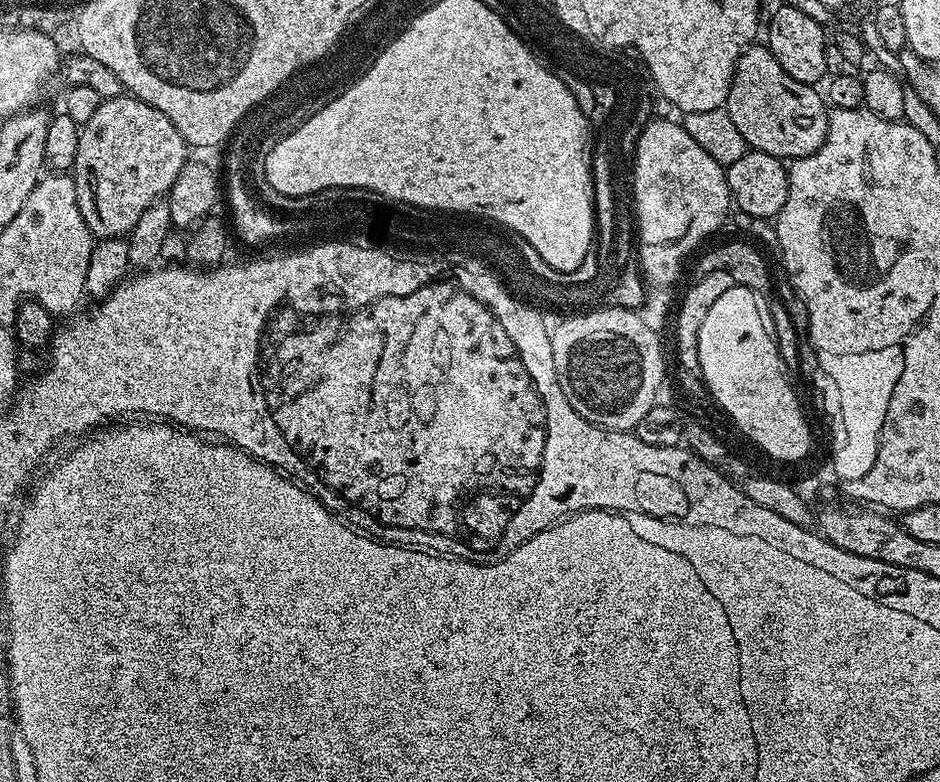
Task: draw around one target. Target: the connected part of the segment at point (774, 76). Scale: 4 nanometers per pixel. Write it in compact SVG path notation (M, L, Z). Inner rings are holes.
M753 43L738 58L736 69L732 75L732 85L726 105L727 112L734 125L738 128L747 147L753 152L765 152L785 162L800 160L803 156L814 154L818 146L826 138L828 129L829 105L825 97L816 93L817 89L811 84L803 84L795 78L790 78L782 66L778 66L778 58L763 43Z

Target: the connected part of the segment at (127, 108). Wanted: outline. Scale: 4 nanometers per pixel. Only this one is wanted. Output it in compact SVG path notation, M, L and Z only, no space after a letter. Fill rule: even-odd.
M131 94L115 96L109 100L101 99L98 111L91 116L90 122L80 125L78 154L70 170L76 184L78 210L82 210L82 218L93 237L101 240L127 237L138 218L142 218L142 210L146 210L171 190L174 178L178 178L189 159L188 152L189 145L185 144L182 134L178 134L174 122L170 122L166 114L154 110L154 106L146 101Z

